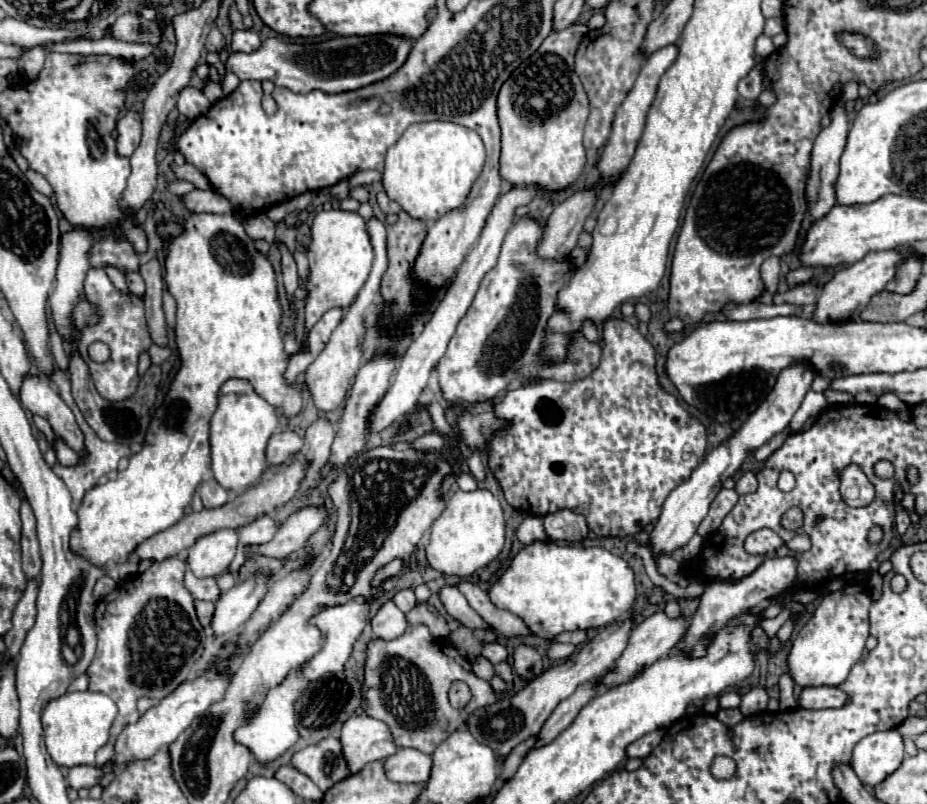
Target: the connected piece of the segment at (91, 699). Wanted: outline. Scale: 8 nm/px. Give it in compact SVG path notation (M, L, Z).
M76 691L64 693L56 699L50 699L42 711L42 727L46 735L46 747L52 761L58 767L76 767L76 765L94 765L96 751L108 743L110 727L118 715L116 703L98 691Z

